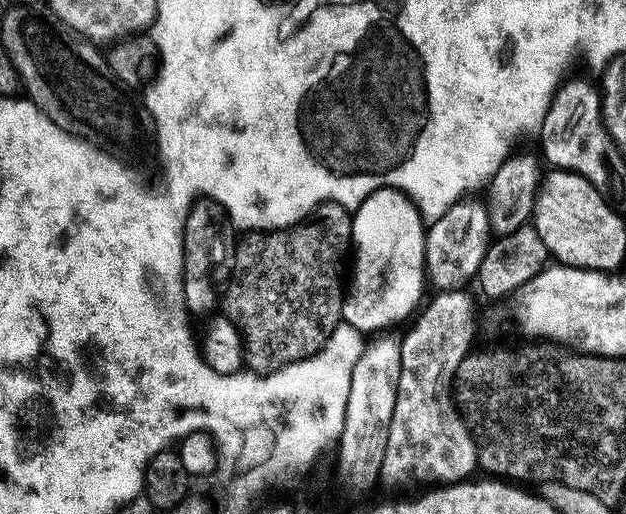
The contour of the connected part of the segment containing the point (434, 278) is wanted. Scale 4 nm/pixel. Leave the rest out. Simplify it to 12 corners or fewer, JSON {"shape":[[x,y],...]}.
{"shape":[[483,201],[455,202],[424,236],[433,291],[464,290],[490,245]]}

